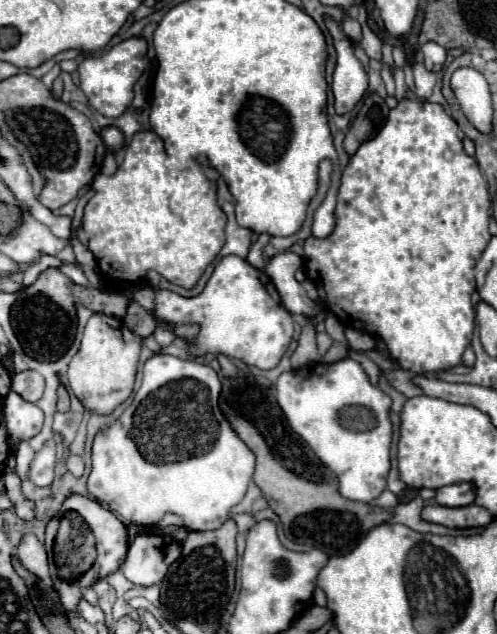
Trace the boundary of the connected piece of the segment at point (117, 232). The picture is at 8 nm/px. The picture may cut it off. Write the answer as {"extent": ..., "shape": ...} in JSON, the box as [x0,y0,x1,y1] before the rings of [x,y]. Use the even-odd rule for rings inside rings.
{"extent":[82,131,226,289],"shape":[[[140,131],[140,133],[136,133],[134,139],[132,139],[132,143],[130,143],[128,149],[126,149],[126,157],[124,157],[122,165],[118,167],[118,171],[114,173],[114,177],[108,177],[108,175],[96,175],[96,177],[94,177],[94,181],[92,181],[92,185],[90,185],[90,187],[94,189],[94,197],[92,197],[92,199],[86,203],[86,207],[84,207],[82,229],[84,229],[84,233],[88,235],[86,245],[88,245],[88,249],[92,251],[92,255],[96,257],[96,263],[98,263],[98,269],[100,269],[102,277],[104,277],[108,283],[120,287],[122,281],[132,285],[132,283],[138,283],[138,281],[146,279],[148,271],[156,271],[156,273],[160,273],[166,281],[170,281],[170,283],[174,283],[174,285],[180,285],[180,287],[184,287],[184,289],[194,289],[196,283],[198,283],[198,279],[200,279],[202,273],[206,271],[206,267],[218,257],[220,249],[224,247],[226,215],[224,215],[224,211],[222,211],[222,209],[218,207],[218,203],[216,203],[216,179],[218,179],[218,173],[216,173],[204,159],[190,159],[190,161],[170,159],[170,157],[164,153],[164,143],[162,143],[162,139],[160,139],[154,131]]]}

